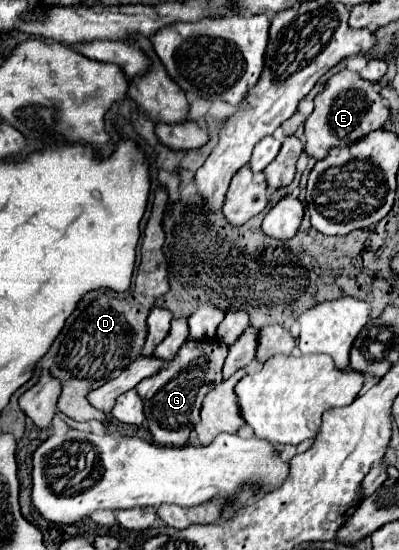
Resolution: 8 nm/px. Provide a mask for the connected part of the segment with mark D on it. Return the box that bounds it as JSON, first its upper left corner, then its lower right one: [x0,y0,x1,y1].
[50,185,168,421]

